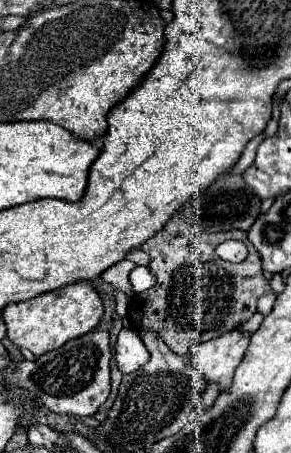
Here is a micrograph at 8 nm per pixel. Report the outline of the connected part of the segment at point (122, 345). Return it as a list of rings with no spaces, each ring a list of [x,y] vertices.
[[[121,328],[115,344],[115,360],[119,372],[125,376],[139,370],[149,360],[145,344],[141,342],[139,334],[135,334],[131,328]]]

